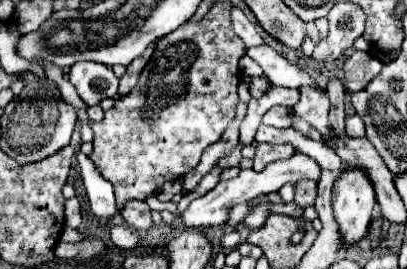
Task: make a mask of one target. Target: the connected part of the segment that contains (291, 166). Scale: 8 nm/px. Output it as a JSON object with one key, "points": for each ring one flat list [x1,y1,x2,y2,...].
{"points":[[296,152,294,156,286,158,286,160,276,160,272,164,268,164,262,172,254,172,254,170,242,170,240,176,236,176,234,180,220,180,218,186,214,190,210,190,206,196,194,200,190,204,190,208,182,214,184,218,184,226,198,226,198,228,208,228,208,226,218,226,224,224,228,220,228,214,232,210,232,206,240,204,240,202,248,202,256,196,262,194,270,194,280,190,284,184,294,184,300,178,320,178,318,174,318,164,306,156]]}

